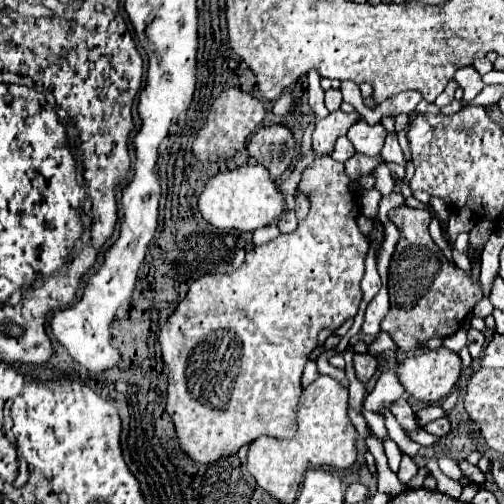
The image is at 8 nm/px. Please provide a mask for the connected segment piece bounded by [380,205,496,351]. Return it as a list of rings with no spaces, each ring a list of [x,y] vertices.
[[[396,207],[388,213],[390,221],[400,229],[400,241],[396,243],[390,269],[388,269],[388,291],[390,291],[390,311],[382,319],[380,327],[386,331],[392,341],[402,351],[414,351],[418,343],[428,341],[432,337],[448,337],[454,335],[462,325],[470,309],[484,297],[478,285],[480,273],[480,253],[496,229],[496,221],[480,219],[470,231],[470,249],[476,247],[476,261],[472,261],[472,277],[464,275],[462,269],[448,263],[442,249],[432,241],[428,233],[428,225],[432,215],[426,209],[412,207]]]

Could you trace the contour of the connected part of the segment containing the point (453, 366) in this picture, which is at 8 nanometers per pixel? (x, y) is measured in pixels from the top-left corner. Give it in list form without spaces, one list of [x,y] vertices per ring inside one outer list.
[[[438,347],[404,359],[398,367],[398,377],[412,397],[424,403],[436,403],[454,389],[460,369],[462,361],[458,353]]]

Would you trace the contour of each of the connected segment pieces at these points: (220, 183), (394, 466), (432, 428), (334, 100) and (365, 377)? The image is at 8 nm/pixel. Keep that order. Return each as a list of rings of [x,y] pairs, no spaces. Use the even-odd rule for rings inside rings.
[[[242,165],[232,171],[218,173],[208,179],[202,193],[198,195],[198,209],[206,223],[216,229],[238,229],[238,231],[254,231],[272,221],[278,221],[284,213],[284,195],[270,181],[266,169],[262,165]]]
[[[384,439],[384,449],[386,449],[386,457],[388,457],[388,467],[397,474],[400,466],[400,459],[402,459],[398,445],[396,445],[392,439]]]
[[[440,417],[440,419],[424,425],[424,431],[432,433],[432,435],[436,435],[436,437],[444,437],[444,435],[450,431],[450,423],[448,423],[446,417]]]
[[[328,89],[324,97],[324,105],[328,107],[328,111],[340,109],[340,103],[342,103],[342,93],[338,89]]]
[[[370,353],[354,355],[354,371],[356,371],[358,381],[362,381],[362,383],[370,381],[372,373],[376,371],[376,359]]]

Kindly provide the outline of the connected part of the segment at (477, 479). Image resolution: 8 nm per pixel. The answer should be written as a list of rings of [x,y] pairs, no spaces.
[[[466,460],[458,461],[458,464],[463,472],[463,474],[468,477],[468,479],[472,479],[474,483],[478,483],[478,485],[484,485],[484,473],[476,467],[476,465],[470,465]]]

